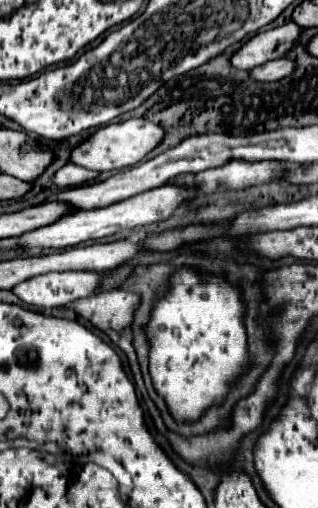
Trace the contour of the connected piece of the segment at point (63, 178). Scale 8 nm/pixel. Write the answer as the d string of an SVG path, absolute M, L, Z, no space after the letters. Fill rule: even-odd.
M65 164L63 168L59 168L59 170L53 174L53 184L71 188L71 186L85 184L85 182L97 178L97 176L99 176L97 172L89 172L87 168L81 168L81 166L75 166L75 164Z

